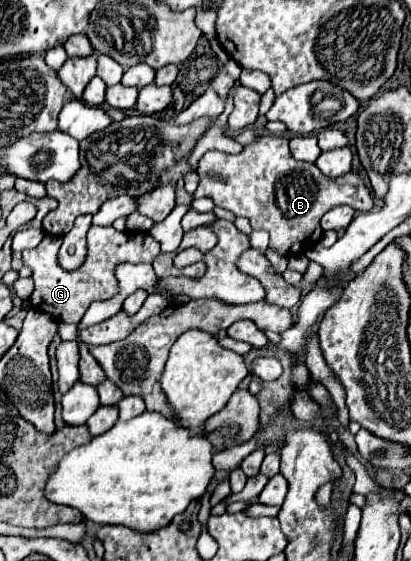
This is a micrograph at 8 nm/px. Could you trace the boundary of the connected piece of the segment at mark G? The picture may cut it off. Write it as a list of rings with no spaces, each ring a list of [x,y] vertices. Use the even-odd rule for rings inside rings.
[[[91,227],[87,235],[87,247],[89,255],[83,267],[77,271],[63,271],[57,267],[57,251],[61,247],[61,237],[45,235],[43,241],[29,251],[23,251],[23,263],[33,269],[33,281],[35,291],[31,295],[31,305],[39,311],[47,311],[57,321],[79,325],[81,317],[85,315],[87,307],[93,301],[105,301],[117,295],[119,285],[113,275],[113,269],[121,261],[129,263],[151,263],[159,255],[159,243],[149,233],[117,233],[113,227]],[[131,257],[131,259],[129,259]]]

